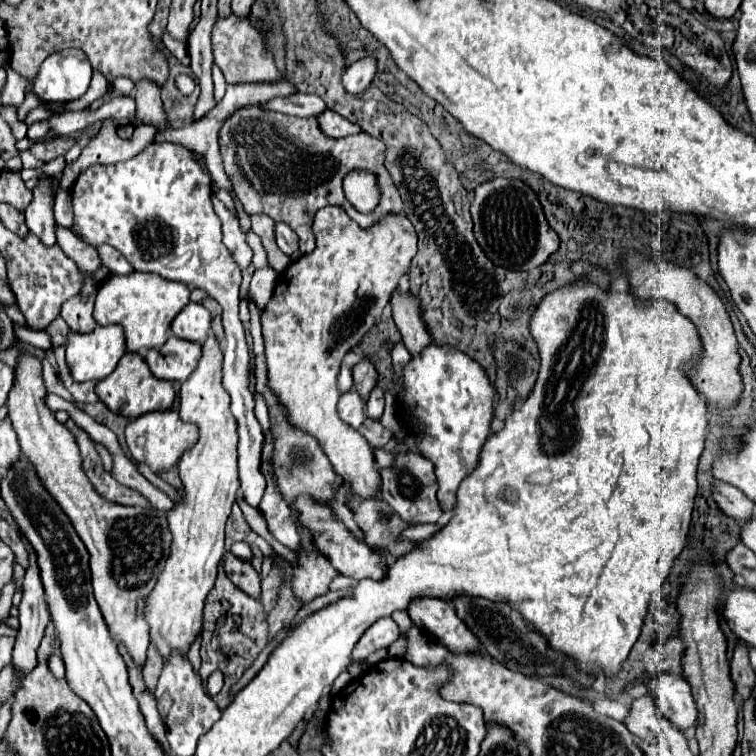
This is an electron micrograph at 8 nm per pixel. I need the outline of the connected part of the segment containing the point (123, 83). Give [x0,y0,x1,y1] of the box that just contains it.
[89,76,135,111]

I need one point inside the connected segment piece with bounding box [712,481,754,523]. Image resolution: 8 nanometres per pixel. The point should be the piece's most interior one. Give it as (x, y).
(732, 502)

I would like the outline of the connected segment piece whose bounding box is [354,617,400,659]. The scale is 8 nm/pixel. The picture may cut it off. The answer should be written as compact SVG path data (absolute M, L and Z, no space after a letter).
M392 617L390 619L380 619L356 643L356 647L354 647L354 659L366 659L370 653L374 653L378 649L386 649L398 637L400 637L400 627L396 625L396 621Z

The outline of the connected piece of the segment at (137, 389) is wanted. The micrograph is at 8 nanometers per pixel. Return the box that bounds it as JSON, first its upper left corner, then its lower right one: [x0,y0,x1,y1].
[96,353,176,419]

